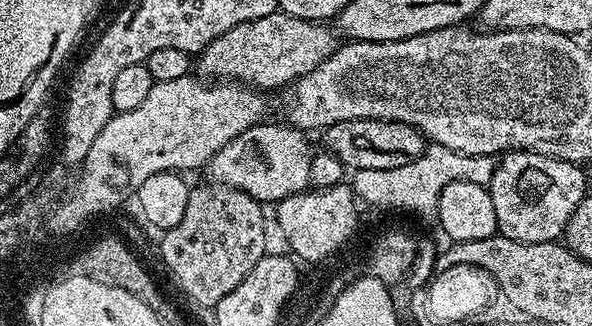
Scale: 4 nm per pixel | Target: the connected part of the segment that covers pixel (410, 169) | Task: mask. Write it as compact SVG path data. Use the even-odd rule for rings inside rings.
M431 144L424 149L421 157L397 168L354 171L353 189L360 203L368 202L383 210L404 210L419 218L434 219L439 213L439 197L445 184L453 184L453 180L469 180L473 184L490 187L496 165L496 159L489 154L462 154Z

